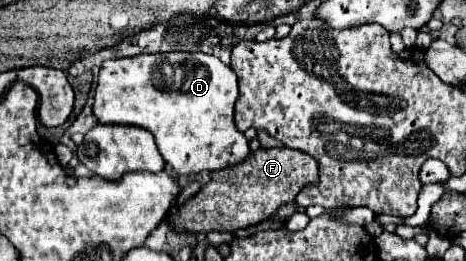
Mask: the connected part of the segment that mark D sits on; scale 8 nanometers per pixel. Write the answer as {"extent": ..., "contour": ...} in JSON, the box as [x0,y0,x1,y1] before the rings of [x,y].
{"extent":[93,52,249,176],"contour":[[[203,52],[141,54],[103,62],[93,102],[93,114],[101,124],[129,124],[151,130],[165,162],[171,164],[179,176],[189,176],[205,170],[223,170],[243,162],[249,156],[249,142],[243,132],[237,130],[233,120],[237,98],[237,76],[217,56],[207,56]]]}

